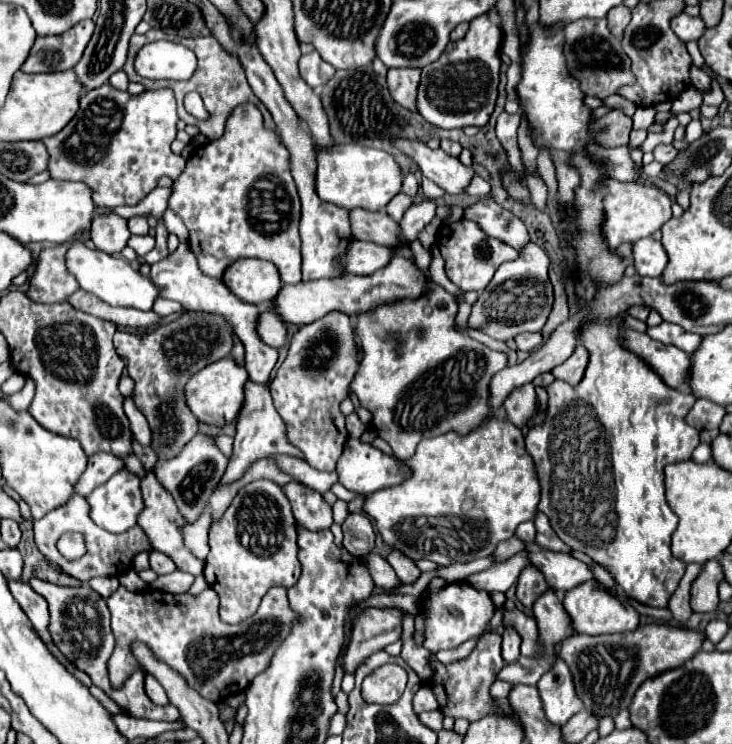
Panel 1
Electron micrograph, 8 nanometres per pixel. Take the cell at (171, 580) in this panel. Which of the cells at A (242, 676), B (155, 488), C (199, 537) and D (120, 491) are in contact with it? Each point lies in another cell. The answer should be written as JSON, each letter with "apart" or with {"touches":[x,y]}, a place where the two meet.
{"A":{"touches":[167,592]},"B":{"touches":[186,572]},"C":"apart","D":"apart"}

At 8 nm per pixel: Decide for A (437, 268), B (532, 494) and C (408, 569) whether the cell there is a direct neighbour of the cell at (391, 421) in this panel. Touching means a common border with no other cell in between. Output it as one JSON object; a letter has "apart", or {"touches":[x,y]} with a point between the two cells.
{"A":{"touches":[442,287]},"B":{"touches":[447,433]},"C":"apart"}

